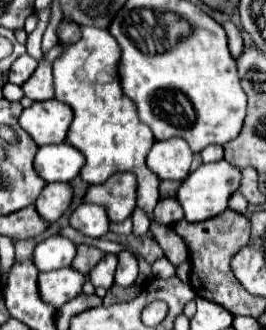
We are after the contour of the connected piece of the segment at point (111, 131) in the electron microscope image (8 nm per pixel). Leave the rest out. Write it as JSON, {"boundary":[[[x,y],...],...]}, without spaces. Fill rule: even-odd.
{"boundary":[[[83,27],[83,37],[75,45],[63,47],[63,55],[55,61],[53,75],[55,75],[55,97],[75,111],[75,119],[67,133],[67,143],[79,149],[87,163],[81,169],[81,177],[87,183],[103,183],[109,175],[119,171],[131,171],[137,175],[137,206],[147,211],[151,219],[151,233],[155,241],[161,245],[165,259],[179,267],[187,261],[187,247],[179,235],[155,221],[153,209],[159,201],[159,177],[145,165],[145,157],[155,143],[153,133],[145,123],[141,123],[137,115],[137,107],[131,99],[125,97],[119,81],[119,59],[121,49],[115,43],[115,37],[107,29],[93,29]]]}

